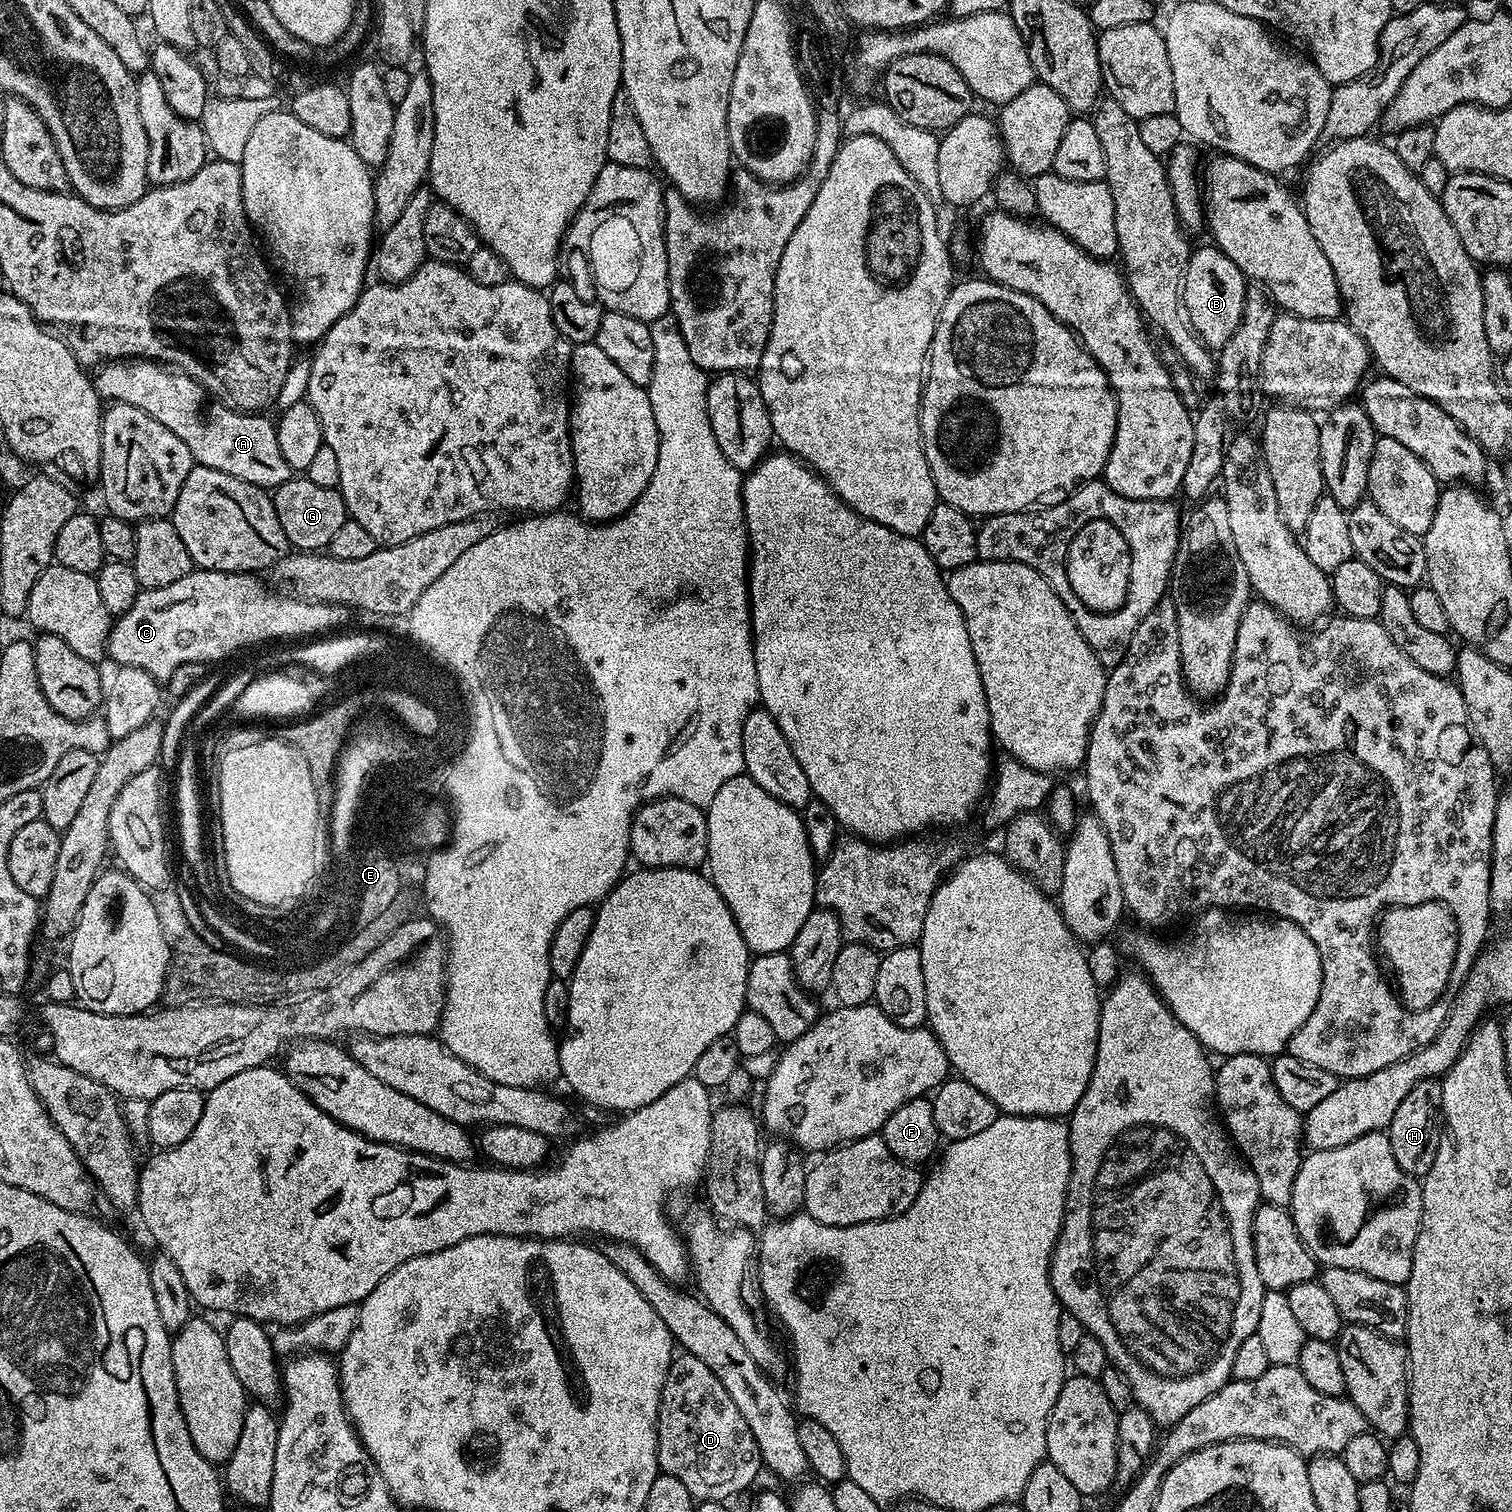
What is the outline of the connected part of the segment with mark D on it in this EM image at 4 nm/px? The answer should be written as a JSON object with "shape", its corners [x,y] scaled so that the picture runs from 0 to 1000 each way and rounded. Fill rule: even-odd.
{"shape":[[[450,896],[444,900],[440,909],[440,914],[437,923],[437,935],[434,938],[434,968],[436,973],[440,976],[448,978],[454,985],[456,985],[458,993],[476,992],[483,993],[483,989],[492,987],[504,974],[504,966],[501,954],[499,954],[499,948],[496,948],[496,943],[493,943],[493,938],[488,935],[488,930],[480,922],[478,914],[472,911],[472,906],[467,903],[467,901],[462,901],[462,898]]]}

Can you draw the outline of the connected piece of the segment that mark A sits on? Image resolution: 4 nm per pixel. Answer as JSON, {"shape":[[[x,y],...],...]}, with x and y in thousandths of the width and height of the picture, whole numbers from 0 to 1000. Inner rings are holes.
{"shape":[[[89,237],[87,239],[72,239],[64,243],[62,246],[62,253],[67,265],[91,269],[91,271],[99,274],[102,279],[107,279],[110,284],[118,287],[118,290],[120,290],[120,292],[123,292],[124,296],[126,297],[128,305],[133,310],[147,311],[147,313],[160,316],[160,319],[165,319],[175,324],[181,324],[184,321],[194,317],[193,309],[190,308],[189,303],[187,303],[187,298],[184,295],[182,280],[179,277],[177,278],[177,274],[175,274],[157,272],[155,270],[150,270],[128,250],[105,239]]]}

